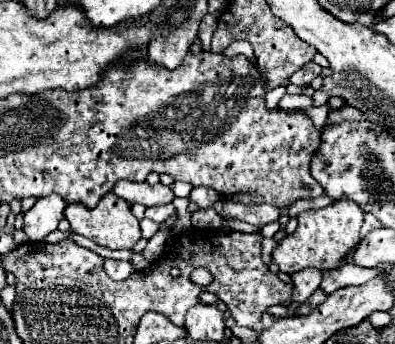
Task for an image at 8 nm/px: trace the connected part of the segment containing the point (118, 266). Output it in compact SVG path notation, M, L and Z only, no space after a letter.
M105 259L103 269L105 269L105 273L107 273L113 281L129 279L129 277L135 273L131 261L115 261L115 259Z

